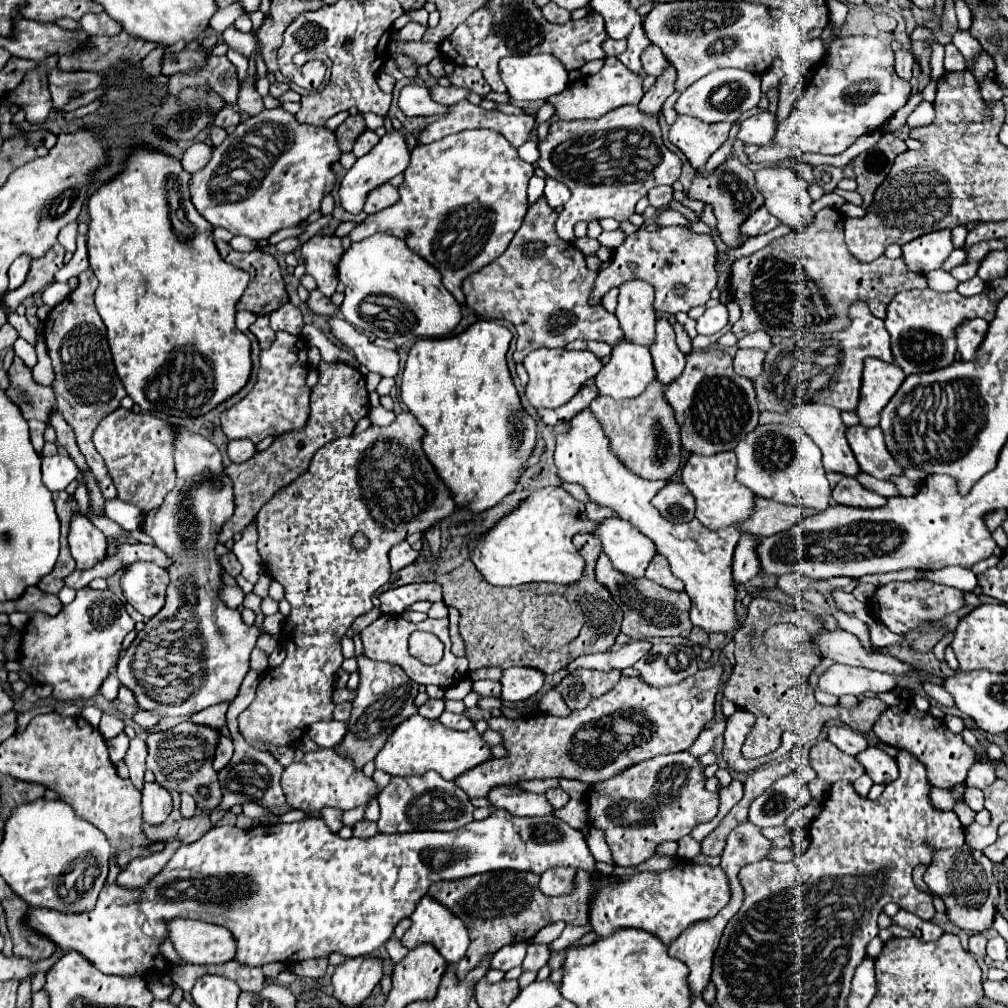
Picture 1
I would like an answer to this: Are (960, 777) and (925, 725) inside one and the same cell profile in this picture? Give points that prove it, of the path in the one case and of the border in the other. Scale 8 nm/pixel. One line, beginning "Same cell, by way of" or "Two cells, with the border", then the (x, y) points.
Same cell, by way of (945, 771), (944, 753)

